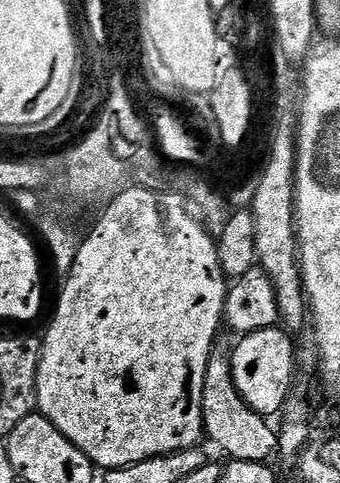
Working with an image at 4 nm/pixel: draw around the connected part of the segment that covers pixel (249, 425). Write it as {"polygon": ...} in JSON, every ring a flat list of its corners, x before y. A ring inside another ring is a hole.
{"polygon":[[224,336,215,339,210,353,209,366,205,374,205,388,202,393,202,421,205,435,212,438,235,460,263,462,277,453,277,431,270,428,263,415,256,413,242,397,235,386,234,370,230,366,232,344]]}

